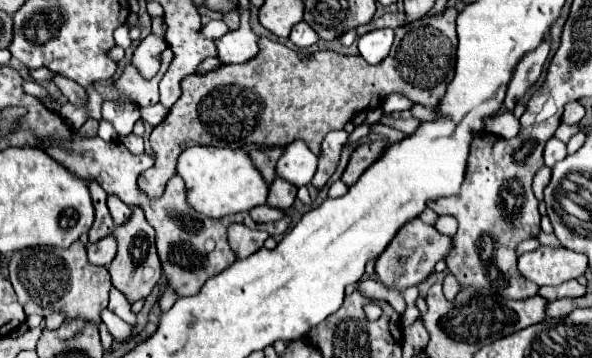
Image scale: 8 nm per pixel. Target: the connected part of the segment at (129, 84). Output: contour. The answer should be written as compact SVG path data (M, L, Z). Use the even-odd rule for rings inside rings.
M165 49L161 55L161 69L153 79L143 79L143 75L137 71L137 67L127 65L123 75L115 81L117 89L121 93L125 93L127 97L131 97L133 103L137 103L139 107L147 107L147 105L155 105L159 101L159 81L165 75L169 63L173 61L173 51Z

